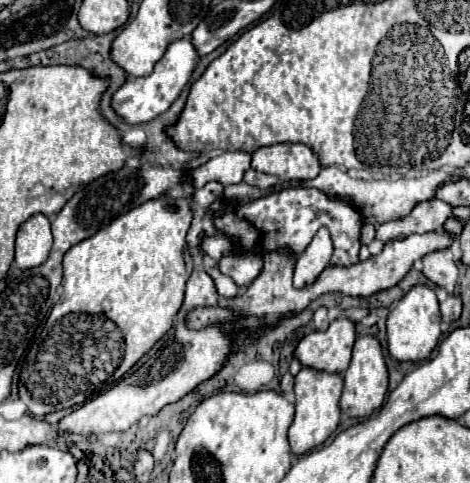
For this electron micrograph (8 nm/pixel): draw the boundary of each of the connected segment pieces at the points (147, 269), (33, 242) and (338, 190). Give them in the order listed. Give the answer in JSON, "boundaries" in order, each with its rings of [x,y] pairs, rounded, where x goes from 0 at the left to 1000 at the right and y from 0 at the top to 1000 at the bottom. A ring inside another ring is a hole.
{"boundaries":[[[[347,400],[249,449],[236,466],[138,524],[138,602],[100,660],[100,698],[91,702],[79,739],[45,768],[40,789],[40,822],[70,859],[96,863],[100,855],[160,843],[189,830],[198,818],[236,805],[368,677],[372,652],[389,631],[402,573],[389,524],[398,516],[406,458],[411,437],[402,412]]],[[[70,445],[36,482],[32,545],[40,557],[70,557],[96,545],[113,507],[109,466],[96,445]]],[[[687,346],[683,358],[645,379],[653,387],[670,387],[679,395],[687,395],[691,404],[700,408],[730,408],[734,420],[751,424],[777,462],[794,462],[794,466],[806,466],[806,462],[819,462],[828,453],[849,453],[849,449],[866,449],[874,441],[874,433],[896,420],[896,416],[913,416],[926,408],[926,395],[934,383],[943,379],[955,379],[964,375],[964,366],[938,358],[938,354],[921,354],[917,362],[900,366],[900,371],[845,371],[845,375],[832,375],[828,362],[819,362],[815,369],[789,369],[789,375],[768,375],[768,371],[751,371],[743,366],[734,354],[717,350],[717,346]]]]}

